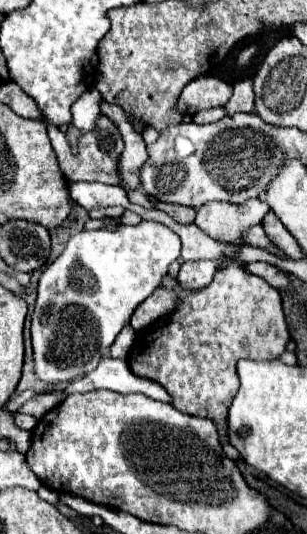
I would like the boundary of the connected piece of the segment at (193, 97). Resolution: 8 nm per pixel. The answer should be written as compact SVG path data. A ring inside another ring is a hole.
M200 75L194 83L188 83L178 99L178 111L186 117L196 115L202 109L226 105L232 97L232 87L216 75Z

